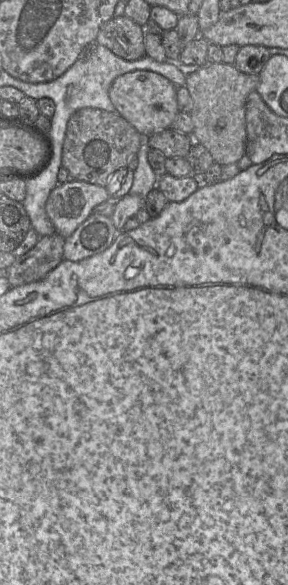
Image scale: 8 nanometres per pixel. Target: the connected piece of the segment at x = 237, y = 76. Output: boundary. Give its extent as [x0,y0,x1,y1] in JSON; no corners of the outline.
[186,62,258,165]

